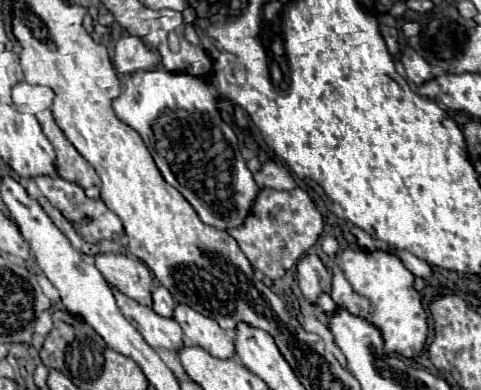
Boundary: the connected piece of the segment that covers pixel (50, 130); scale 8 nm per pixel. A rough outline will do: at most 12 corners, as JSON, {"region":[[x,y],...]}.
{"region":[[52,111],[36,119],[56,151],[54,167],[66,181],[100,185],[96,169],[64,137]]}

